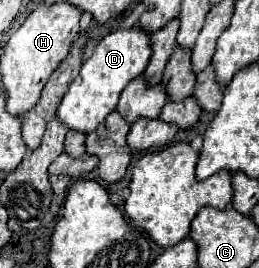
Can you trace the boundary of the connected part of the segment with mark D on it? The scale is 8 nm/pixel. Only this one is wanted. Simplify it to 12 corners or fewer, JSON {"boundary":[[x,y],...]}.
{"boundary":[[150,31],[106,35],[60,107],[60,121],[94,131],[150,61]]}

